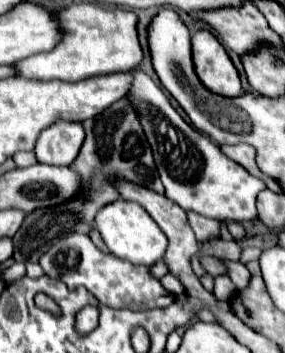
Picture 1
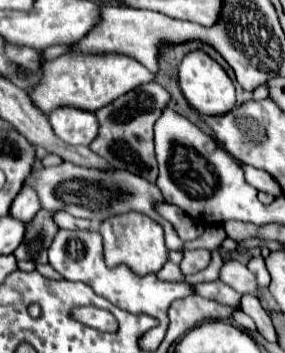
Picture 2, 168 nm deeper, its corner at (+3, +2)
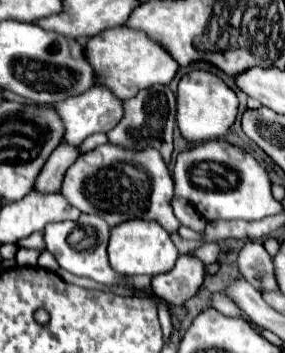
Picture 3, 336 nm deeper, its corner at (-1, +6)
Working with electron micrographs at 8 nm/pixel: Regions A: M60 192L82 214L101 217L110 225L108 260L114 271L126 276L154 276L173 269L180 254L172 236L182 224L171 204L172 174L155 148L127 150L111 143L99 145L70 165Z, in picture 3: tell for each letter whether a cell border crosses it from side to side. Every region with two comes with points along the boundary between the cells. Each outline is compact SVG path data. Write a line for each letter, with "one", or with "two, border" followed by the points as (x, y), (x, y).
A: two, border (110, 228), (127, 219), (153, 219), (172, 235)

